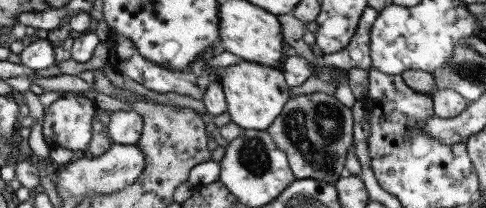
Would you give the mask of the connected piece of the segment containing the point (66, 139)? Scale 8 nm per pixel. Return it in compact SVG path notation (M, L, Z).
M63 92L64 96L43 108L42 136L49 149L68 148L80 152L87 148L91 138L92 119L95 115L95 104L88 98L76 96L76 92Z

